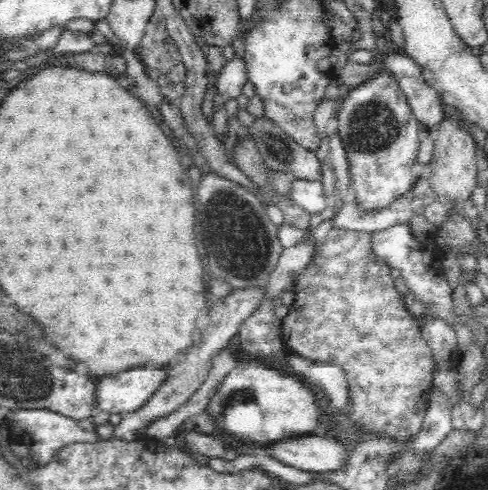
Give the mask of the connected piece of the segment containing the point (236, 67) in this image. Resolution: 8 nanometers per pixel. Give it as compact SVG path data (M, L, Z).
M236 56L235 59L227 61L220 76L216 78L214 108L224 108L228 100L236 100L242 94L242 88L246 82L248 82L248 77L245 60Z

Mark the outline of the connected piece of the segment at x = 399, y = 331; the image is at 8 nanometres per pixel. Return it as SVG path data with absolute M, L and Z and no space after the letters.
M332 227L324 246L315 252L308 266L294 283L294 302L286 318L281 320L283 348L307 358L339 366L345 374L349 390L349 407L340 419L328 416L335 438L343 444L350 456L354 436L358 432L371 432L387 436L397 442L408 442L420 434L431 399L435 364L430 347L422 339L418 322L404 306L404 297L398 294L390 277L390 266L373 254L372 233Z

